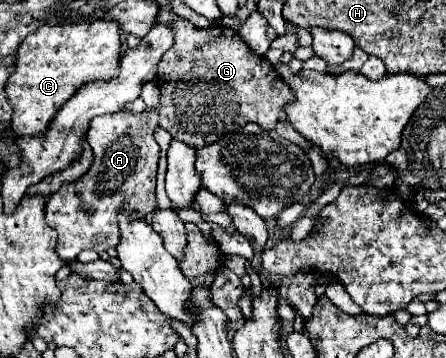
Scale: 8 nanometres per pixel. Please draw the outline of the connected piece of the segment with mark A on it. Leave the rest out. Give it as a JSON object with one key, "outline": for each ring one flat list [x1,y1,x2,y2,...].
{"outline":[[144,110,140,114,132,114,132,112,104,114,90,122,90,128,86,132,86,140,94,150,94,162,90,170,78,180,66,186,60,186,60,190,48,196,48,202,46,202,46,222,58,232,56,254,64,262,74,262,82,250,106,252,108,248,114,248,120,242,118,212,122,206,132,210,138,218,144,218,146,214,156,210,156,170,158,170,158,158,160,158,160,148,154,140,156,126,158,126,156,110]]}

